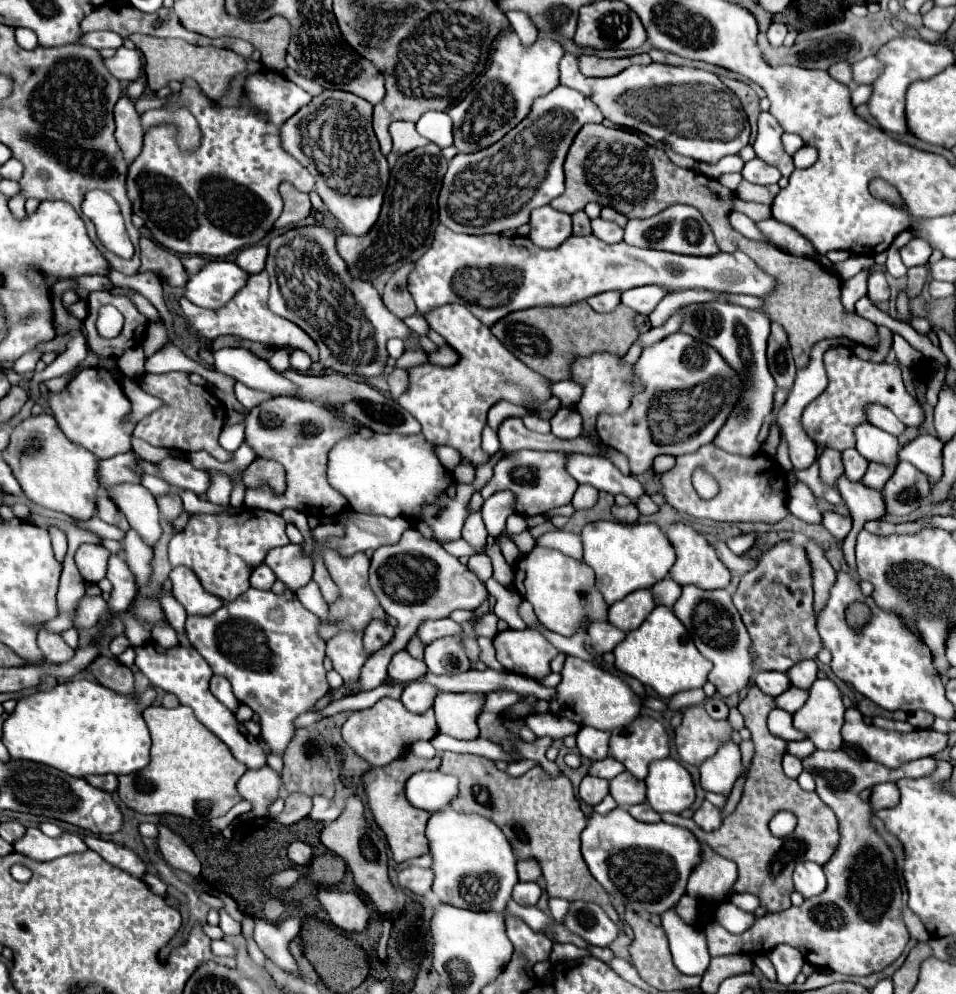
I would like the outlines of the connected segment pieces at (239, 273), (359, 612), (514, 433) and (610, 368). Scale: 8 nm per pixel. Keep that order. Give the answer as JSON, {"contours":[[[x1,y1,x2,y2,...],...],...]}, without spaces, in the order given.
{"contours":[[[210,260,200,268,198,274,188,278,184,296,204,308,222,308,228,300,246,284,250,274,228,260]],[[326,550,324,552,324,562,326,562,326,568,334,580,334,584,338,586,340,590,340,596,334,604,330,604,330,614,328,614,328,620,320,620,320,628,318,628,318,636,328,642,332,636,340,634,340,632,362,632,374,618,376,620,386,620,386,612,380,608,376,596,372,594,370,586,368,586,368,566,370,566,370,560,364,552,358,552,354,556,348,556,348,558,342,558,338,556,336,552,332,550]],[[508,418,498,428,500,440,500,454,508,456,512,452,530,448,530,450,566,450,566,452,580,452,580,454,594,454,594,446,584,442,582,438,574,440,560,440,554,434,536,434,530,432,520,418]],[[592,354,588,358,578,358,572,364,572,380,580,382,584,386,584,394,580,398,580,402,576,404,576,410,582,414,584,418,584,430,594,428,596,424,596,416,600,412,608,412,608,414,622,414,628,404,630,398,640,392,640,384,632,382,632,366,626,366,620,362,618,356,614,354]]]}

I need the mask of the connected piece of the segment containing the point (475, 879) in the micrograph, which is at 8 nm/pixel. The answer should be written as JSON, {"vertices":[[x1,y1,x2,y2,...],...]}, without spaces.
{"vertices":[[444,808,430,814,426,838,430,844,434,872,432,892,440,902,468,910,504,910,512,888,518,882,516,858,506,836,492,820,480,814]]}

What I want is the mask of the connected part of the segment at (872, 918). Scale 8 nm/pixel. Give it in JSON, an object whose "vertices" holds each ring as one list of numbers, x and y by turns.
{"vertices":[[816,750,808,758,802,760,802,766,806,772,810,772,814,776,816,794,820,796,820,800,824,804,828,804,828,808,832,808,832,812,838,818,840,842,838,842,838,848,832,854,832,858,824,864,824,872,828,876,828,888,820,894,820,898,810,898,810,904,806,902,802,906,792,906,784,912,774,912,774,914,766,914,764,918,758,918,756,924,752,924,752,928,742,934,742,938,726,932,716,922,708,924,706,926,708,952,712,958,726,956,726,954,738,954,738,952,742,952,742,948,744,948,744,952,762,954,762,952,770,952,776,944,792,944,794,948,798,948,804,954,808,964,812,964,816,968,830,968,822,970,824,974,831,974,832,970,840,972,840,974,848,974,848,976,868,976,868,974,880,972,886,966,890,966,904,952,904,948,908,944,906,938,910,940,910,936,902,922,902,888,900,888,900,880,894,872,894,856,888,850,888,846,884,844,884,840,870,826,870,818,872,818,870,806,868,806,868,802,862,802,858,798,858,794,866,788,880,784,880,782,896,782,900,778,926,776,928,772,932,772,936,768,936,760,934,758,918,758,918,760,906,762,898,768,886,768,872,760,854,760,842,750,834,750,834,752,832,750]]}

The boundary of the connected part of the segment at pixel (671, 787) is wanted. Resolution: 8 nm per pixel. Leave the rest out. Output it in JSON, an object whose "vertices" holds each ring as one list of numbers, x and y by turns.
{"vertices":[[672,758,656,760,648,768,646,776,646,802,656,812,680,814,686,810,696,796,692,776,682,764]]}

